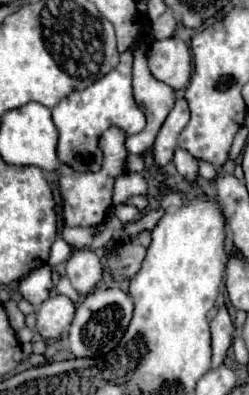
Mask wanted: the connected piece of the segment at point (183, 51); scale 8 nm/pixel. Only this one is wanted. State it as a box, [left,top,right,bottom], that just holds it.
[146,36,192,90]

